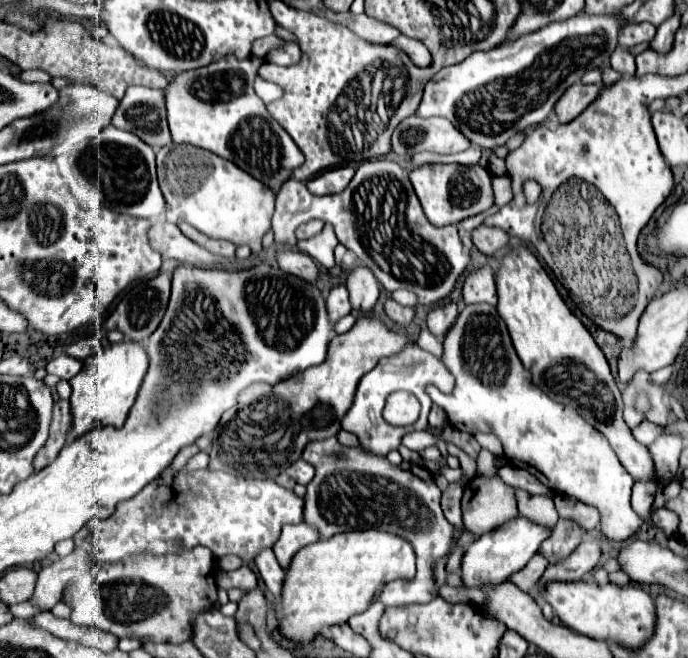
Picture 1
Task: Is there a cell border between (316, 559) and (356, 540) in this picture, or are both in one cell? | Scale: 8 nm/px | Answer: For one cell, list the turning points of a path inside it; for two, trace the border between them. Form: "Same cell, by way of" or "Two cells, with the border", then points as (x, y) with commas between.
Same cell, by way of (320, 561)

